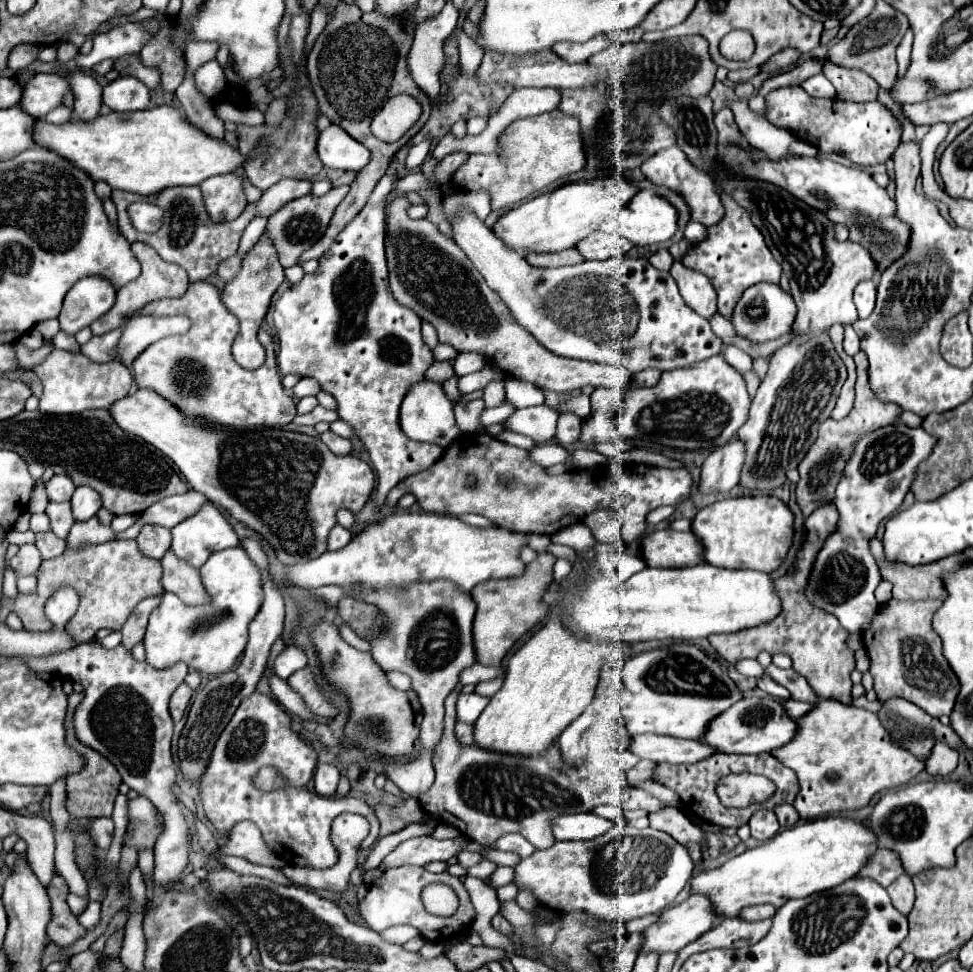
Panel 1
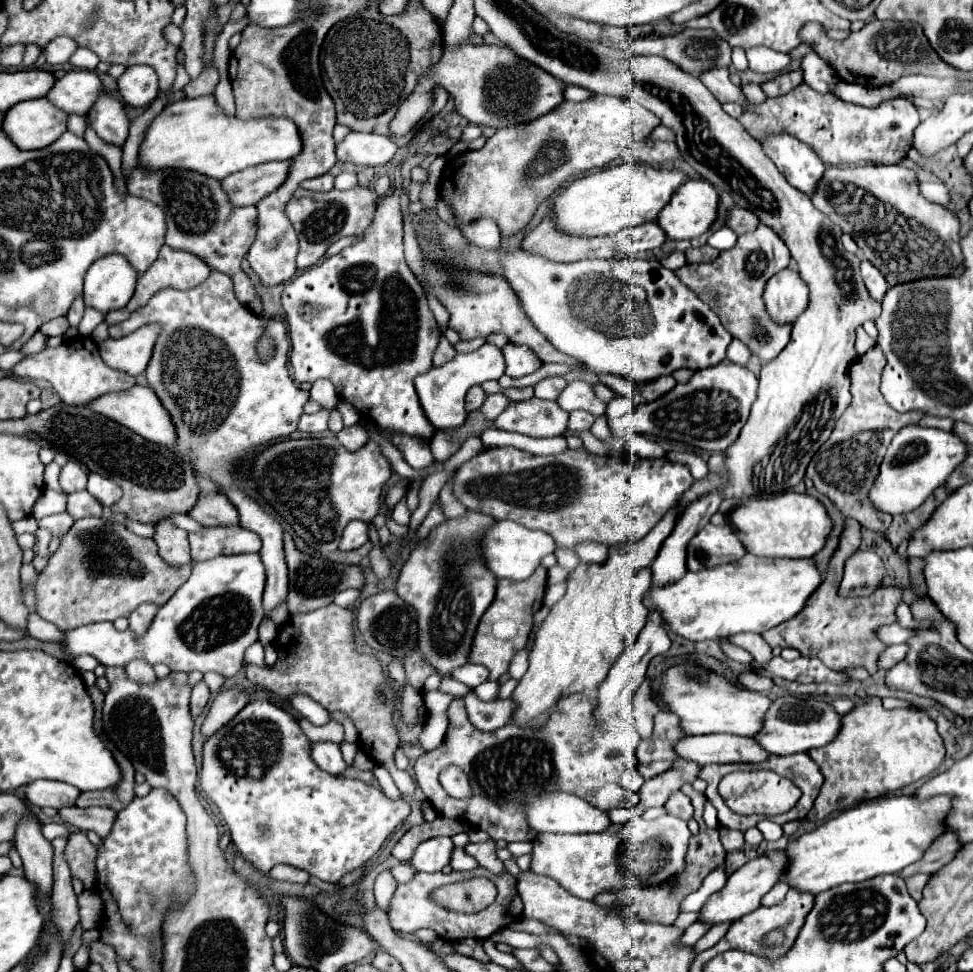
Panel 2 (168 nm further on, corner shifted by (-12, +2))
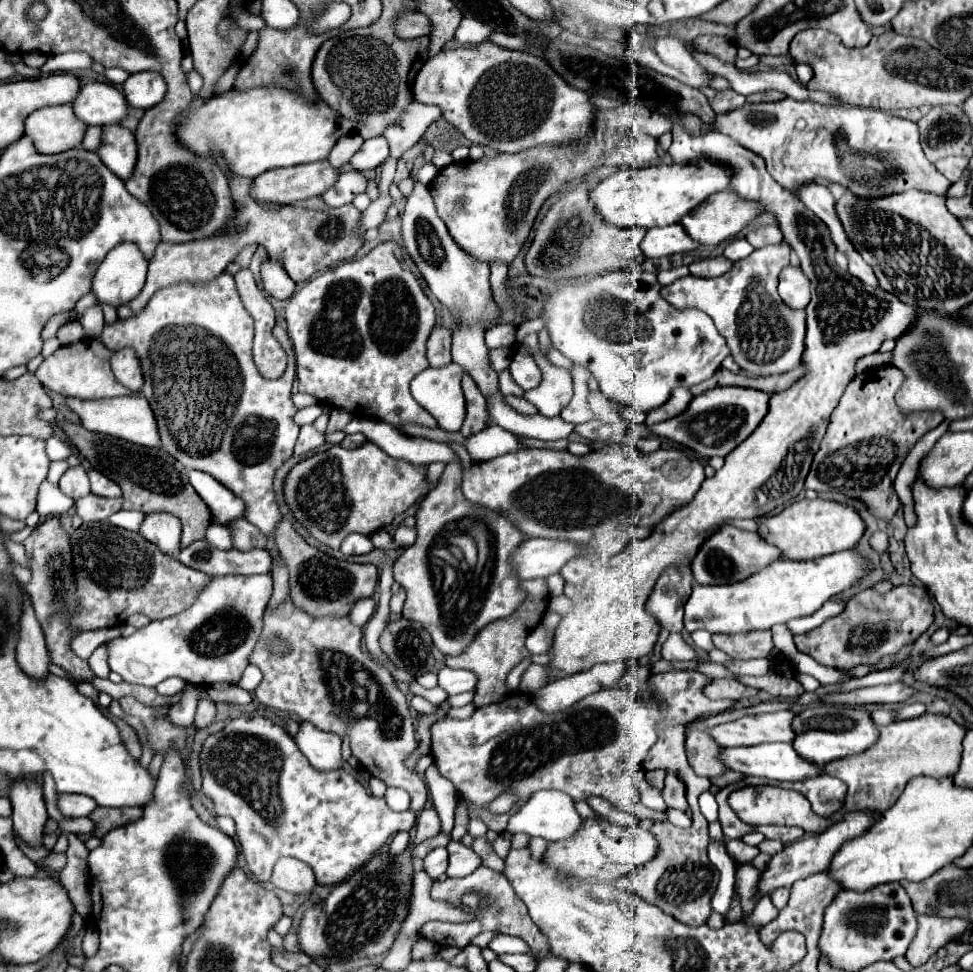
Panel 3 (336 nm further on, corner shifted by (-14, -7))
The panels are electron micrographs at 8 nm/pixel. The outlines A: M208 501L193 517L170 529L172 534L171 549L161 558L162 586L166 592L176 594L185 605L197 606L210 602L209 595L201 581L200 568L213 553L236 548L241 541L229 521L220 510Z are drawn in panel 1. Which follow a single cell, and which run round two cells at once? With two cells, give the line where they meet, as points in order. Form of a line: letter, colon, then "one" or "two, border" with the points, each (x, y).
A: two, border (171, 548), (178, 557), (199, 569)

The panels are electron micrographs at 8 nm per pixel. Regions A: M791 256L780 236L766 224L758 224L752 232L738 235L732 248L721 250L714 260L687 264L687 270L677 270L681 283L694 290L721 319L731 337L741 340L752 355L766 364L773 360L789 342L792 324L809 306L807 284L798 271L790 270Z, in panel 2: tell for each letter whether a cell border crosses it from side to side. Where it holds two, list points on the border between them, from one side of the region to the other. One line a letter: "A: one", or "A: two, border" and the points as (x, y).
A: two, border (787, 267), (777, 271), (765, 283), (761, 298), (763, 309), (777, 324), (791, 325)

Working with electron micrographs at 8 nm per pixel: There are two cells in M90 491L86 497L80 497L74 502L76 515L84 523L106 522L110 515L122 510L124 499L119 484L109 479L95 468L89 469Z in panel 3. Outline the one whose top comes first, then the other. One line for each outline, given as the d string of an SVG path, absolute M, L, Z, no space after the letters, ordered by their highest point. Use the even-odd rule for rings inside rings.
M91 468L87 471L87 474L90 479L90 491L94 495L111 498L122 496L119 484L115 484L115 481L104 476L99 470Z
M89 493L86 497L80 497L74 502L76 515L79 515L84 523L106 522L110 515L122 510L123 496L101 497Z

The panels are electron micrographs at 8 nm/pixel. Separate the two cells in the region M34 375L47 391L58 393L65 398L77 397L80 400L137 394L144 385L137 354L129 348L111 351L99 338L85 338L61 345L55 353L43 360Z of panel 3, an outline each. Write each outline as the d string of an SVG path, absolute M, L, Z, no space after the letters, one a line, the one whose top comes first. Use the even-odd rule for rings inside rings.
M85 338L75 343L61 345L55 353L43 360L34 371L47 391L59 396L77 397L80 400L99 400L102 398L130 395L131 391L116 379L110 366L111 351L99 338Z
M129 348L116 350L110 359L113 374L120 383L131 391L131 394L141 392L144 385L143 372L137 354Z

